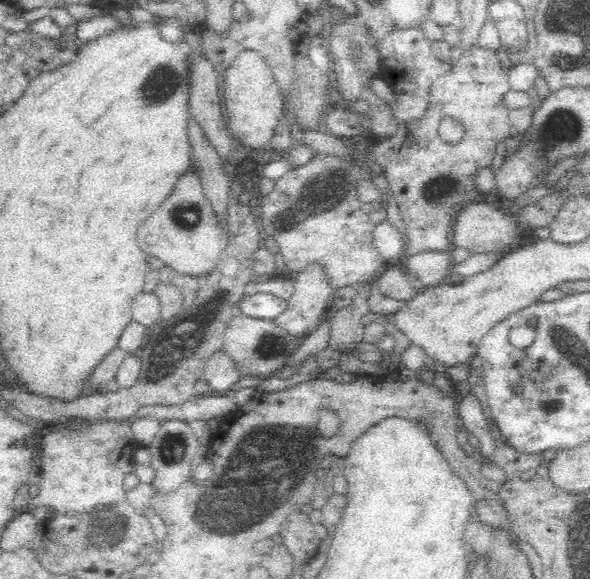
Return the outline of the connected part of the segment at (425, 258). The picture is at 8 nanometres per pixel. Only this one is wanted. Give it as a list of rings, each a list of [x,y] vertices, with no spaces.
[[[421,252],[399,262],[409,277],[421,281],[424,290],[438,287],[447,280],[451,257],[449,252]]]

